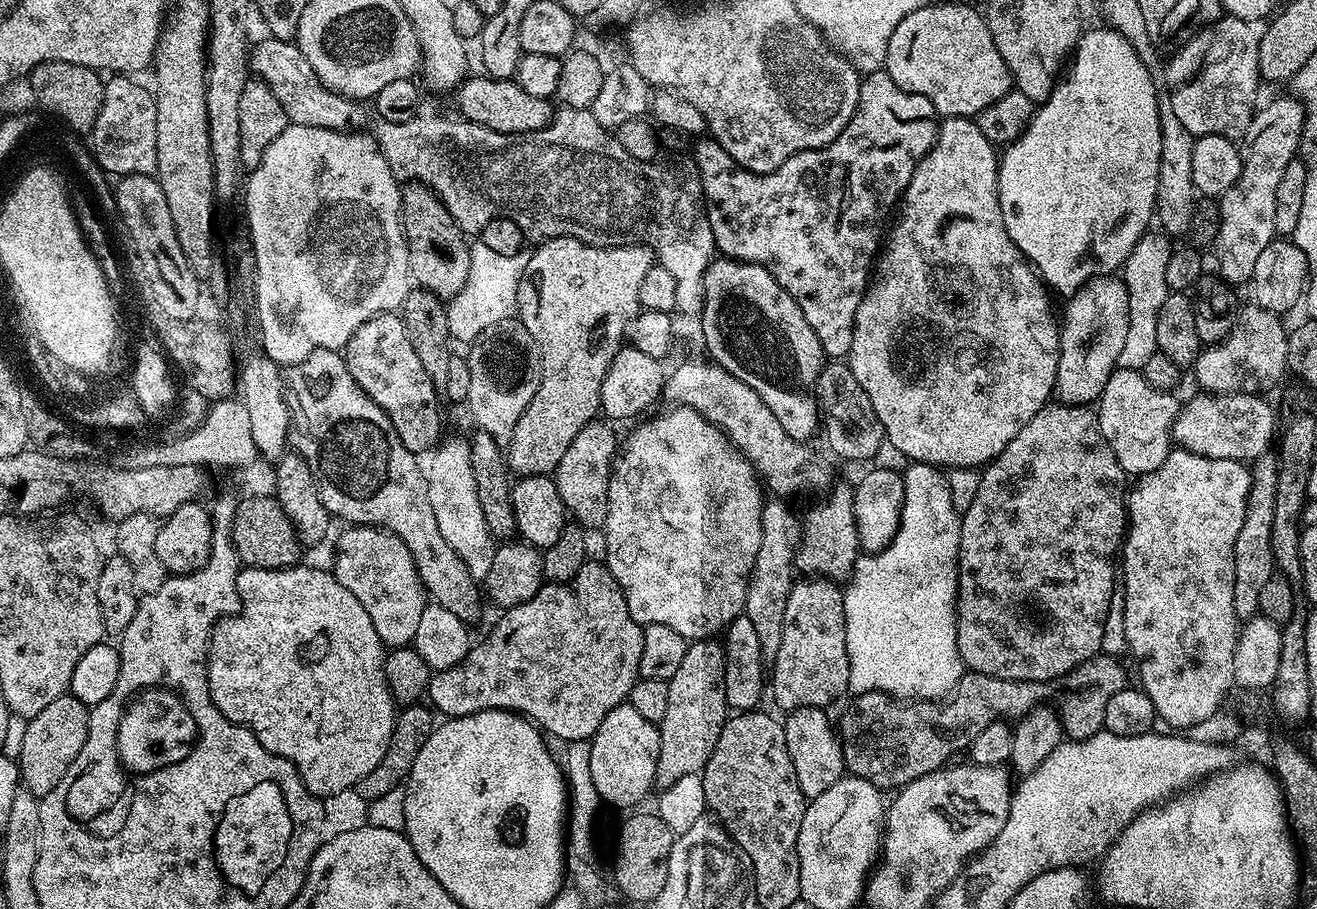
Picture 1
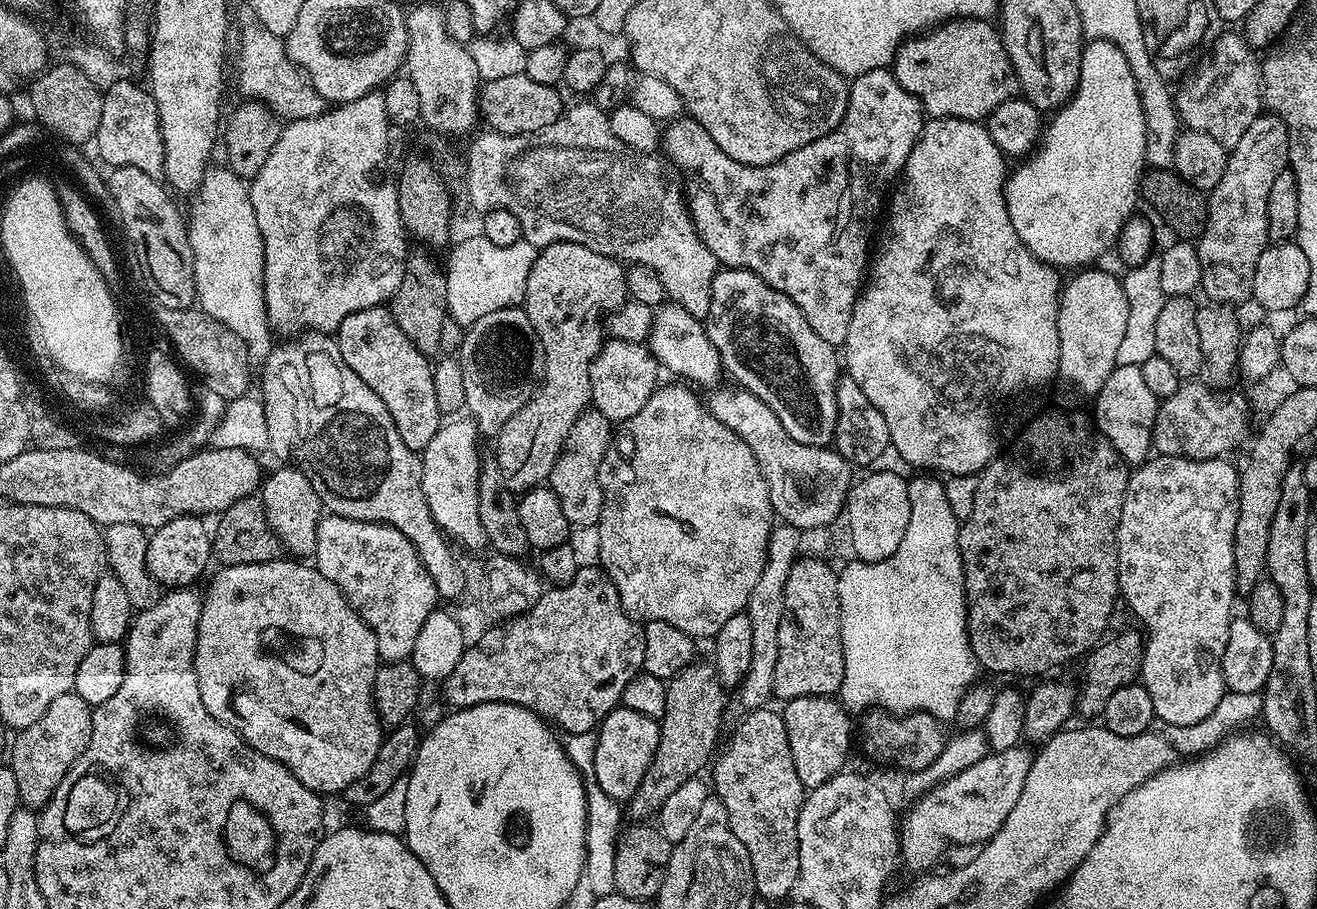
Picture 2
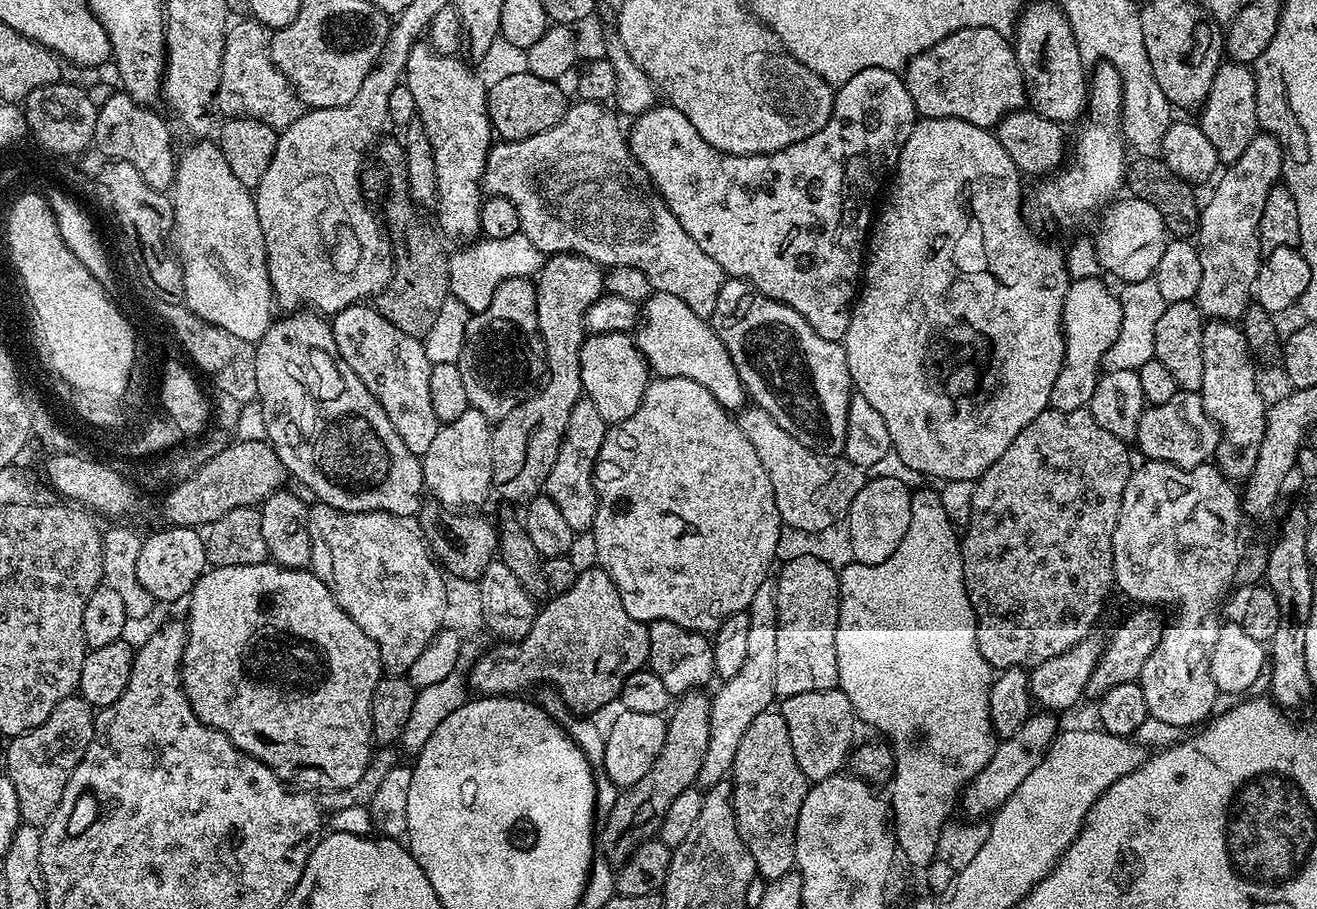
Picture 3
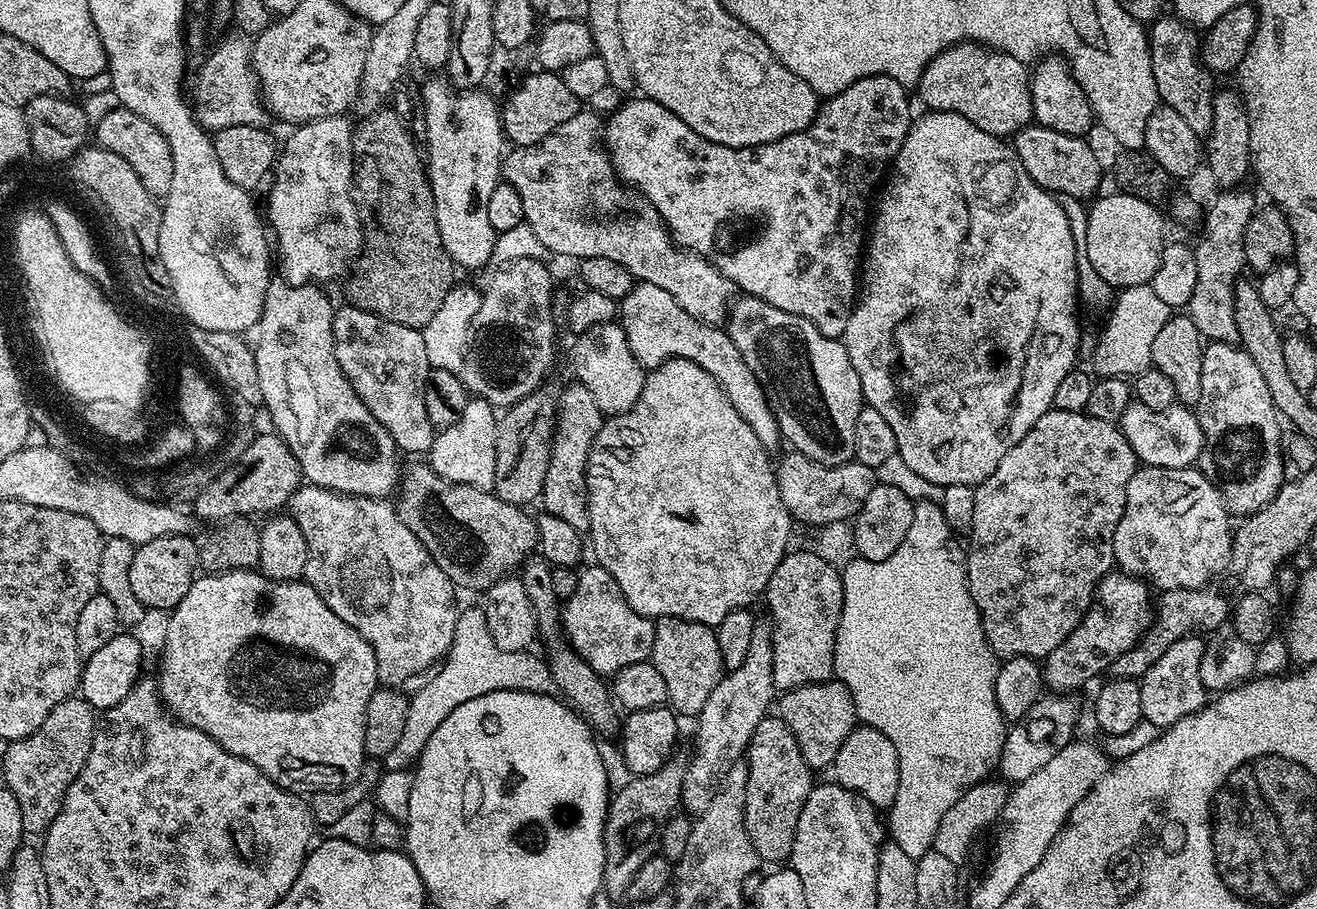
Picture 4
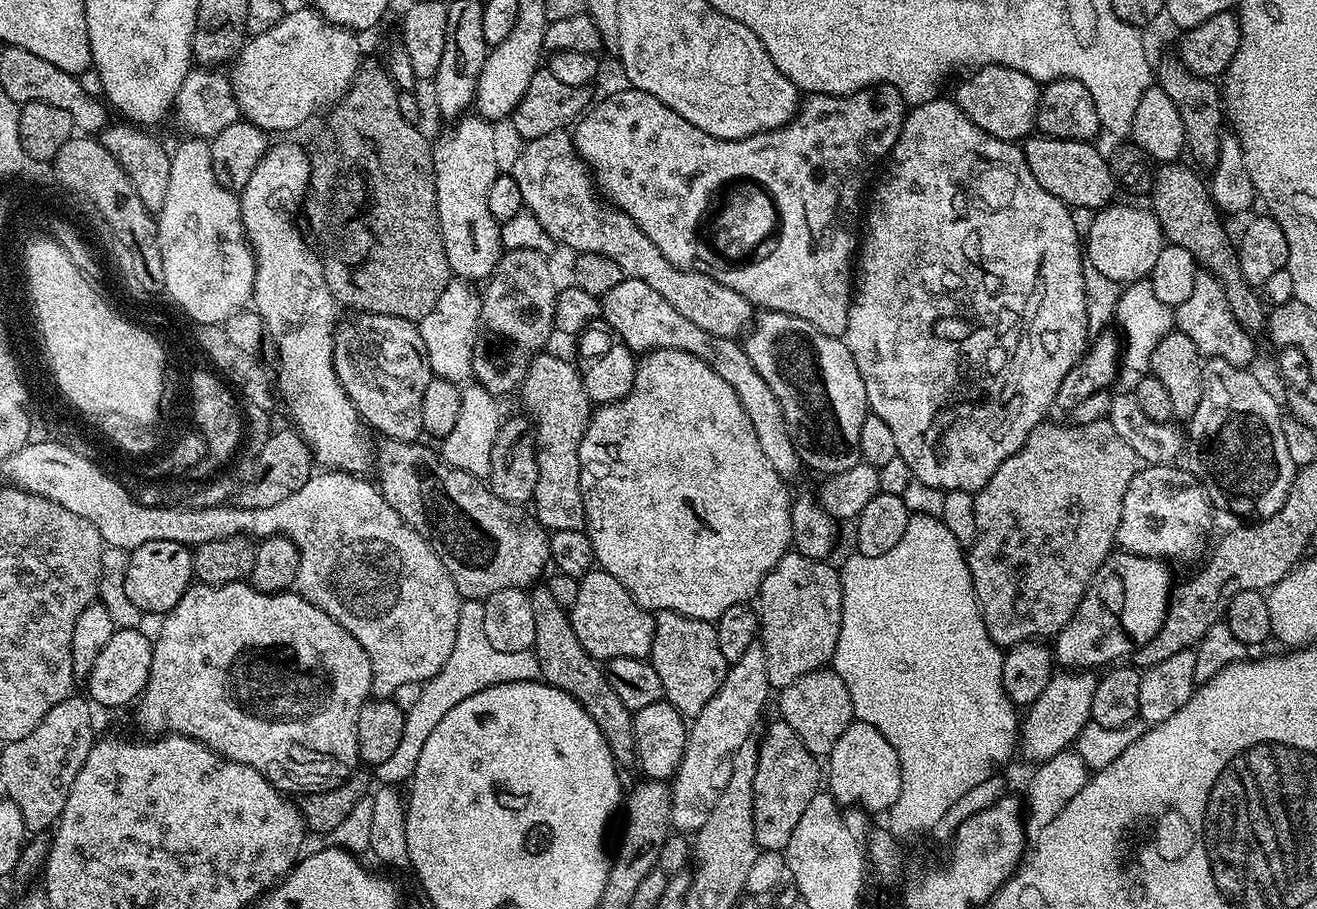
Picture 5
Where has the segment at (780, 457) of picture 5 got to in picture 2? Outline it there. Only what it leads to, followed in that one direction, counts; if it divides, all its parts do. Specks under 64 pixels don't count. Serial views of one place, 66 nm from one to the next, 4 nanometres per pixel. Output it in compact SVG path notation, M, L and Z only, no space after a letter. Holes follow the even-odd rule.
M665 302L653 311L652 329L647 336L646 347L665 373L673 372L676 375L673 377L681 381L694 380L698 384L712 384L708 386L721 383L720 355L714 342L710 342L710 338L704 333L703 323L694 319L680 304Z

